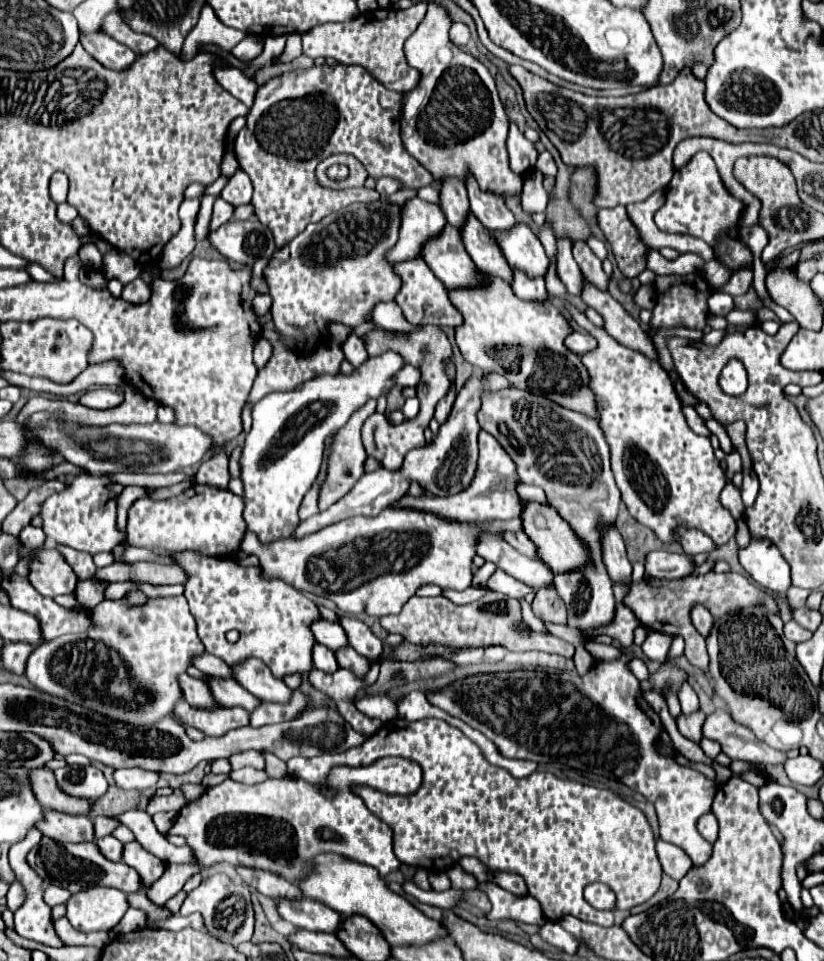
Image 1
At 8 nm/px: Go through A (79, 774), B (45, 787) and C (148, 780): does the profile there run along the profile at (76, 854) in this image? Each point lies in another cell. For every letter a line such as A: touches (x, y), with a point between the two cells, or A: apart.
A: apart
B: apart
C: apart

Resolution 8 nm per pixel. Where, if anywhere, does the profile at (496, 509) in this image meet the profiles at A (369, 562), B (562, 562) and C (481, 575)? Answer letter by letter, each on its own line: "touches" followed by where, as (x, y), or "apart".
A: touches (430, 513)
B: touches (521, 509)
C: apart

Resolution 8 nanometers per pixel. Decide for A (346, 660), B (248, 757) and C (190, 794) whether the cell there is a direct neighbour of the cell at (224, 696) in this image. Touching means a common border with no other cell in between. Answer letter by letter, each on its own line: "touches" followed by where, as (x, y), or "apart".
A: apart
B: apart
C: apart

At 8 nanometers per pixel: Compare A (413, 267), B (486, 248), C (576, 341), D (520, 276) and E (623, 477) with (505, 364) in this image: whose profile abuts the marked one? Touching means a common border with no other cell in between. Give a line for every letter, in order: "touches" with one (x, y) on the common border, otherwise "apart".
A: touches (456, 309)
B: touches (499, 277)
C: touches (568, 348)
D: touches (523, 298)
E: touches (589, 387)

